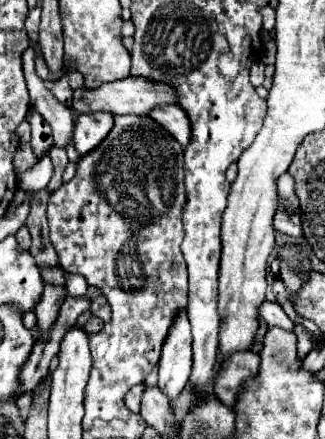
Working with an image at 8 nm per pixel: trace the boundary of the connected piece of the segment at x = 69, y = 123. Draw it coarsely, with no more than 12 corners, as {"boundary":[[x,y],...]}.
{"boundary":[[34,48],[22,66],[32,108],[52,128],[56,146],[72,140],[74,112],[60,104],[34,68]]}

